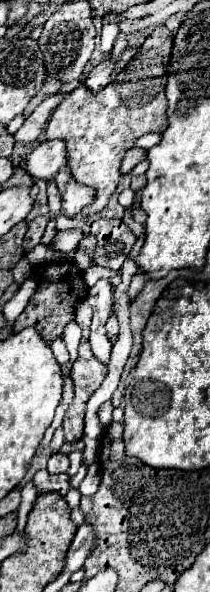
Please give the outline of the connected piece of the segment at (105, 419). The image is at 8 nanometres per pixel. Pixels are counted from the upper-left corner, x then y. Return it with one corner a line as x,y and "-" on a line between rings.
104,402
104,404
98,408
96,414
98,414
98,420
100,420
100,426
102,426
102,428
112,424
112,410
114,410
112,402

